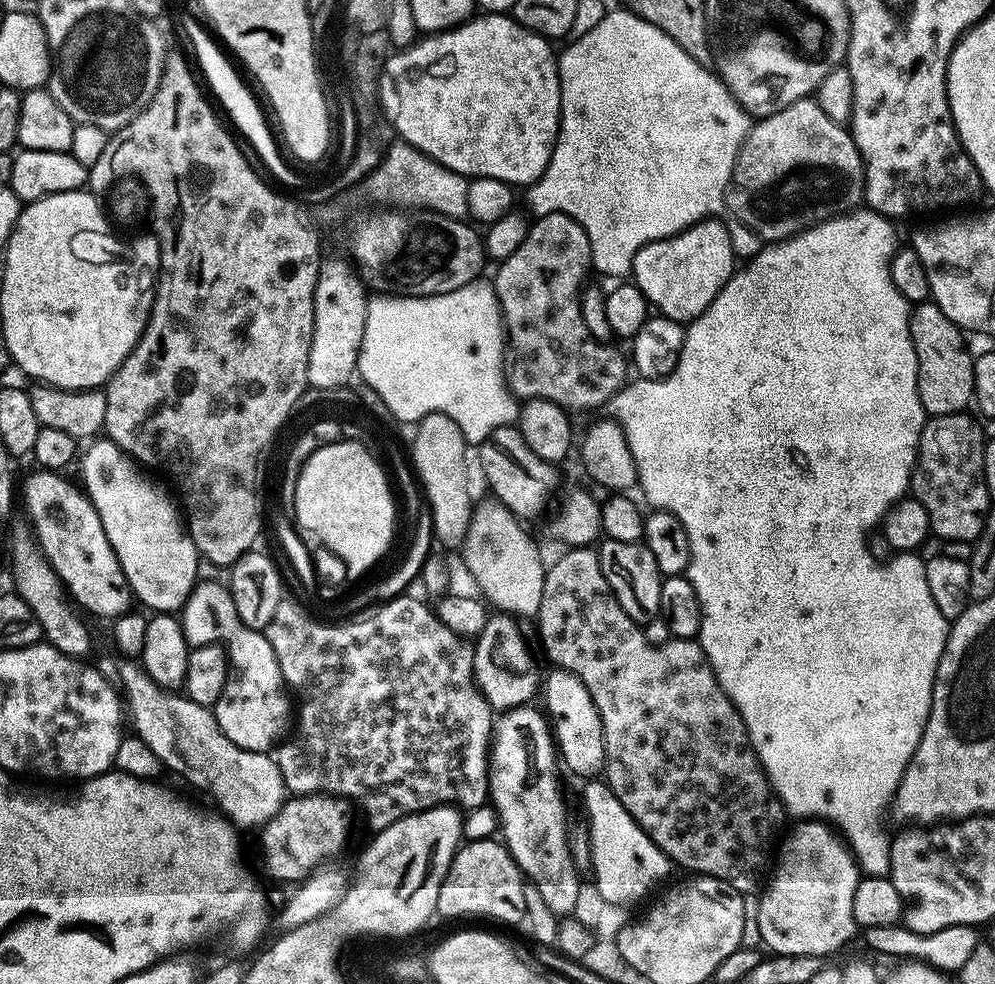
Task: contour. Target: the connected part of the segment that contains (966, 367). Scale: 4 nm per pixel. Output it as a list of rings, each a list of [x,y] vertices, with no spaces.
[[[925,302],[911,309],[910,338],[918,358],[918,398],[922,398],[925,413],[934,417],[965,411],[974,394],[974,356],[964,345],[965,333],[942,314],[937,304]]]

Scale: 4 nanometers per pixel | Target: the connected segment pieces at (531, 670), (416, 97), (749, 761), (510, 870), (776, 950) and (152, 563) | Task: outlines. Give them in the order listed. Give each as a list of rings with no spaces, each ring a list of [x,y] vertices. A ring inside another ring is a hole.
[[[507,614],[489,615],[486,626],[475,637],[472,657],[472,678],[476,689],[486,698],[493,710],[507,710],[527,705],[532,695],[538,692],[536,664],[528,653],[528,644],[520,633],[515,619]]]
[[[488,12],[476,14],[459,24],[457,28],[447,28],[445,32],[434,32],[417,39],[409,48],[393,51],[384,64],[384,71],[380,73],[378,85],[378,104],[382,109],[385,121],[392,123],[403,143],[414,146],[422,154],[434,158],[446,170],[454,170],[465,178],[498,178],[502,182],[513,186],[531,186],[540,179],[550,162],[550,154],[554,154],[554,146],[560,129],[560,107],[562,106],[562,90],[560,89],[560,65],[557,53],[552,53],[553,45],[545,36],[531,32],[526,26],[512,19],[511,15],[502,12]]]
[[[592,546],[568,548],[553,564],[551,561],[547,565],[542,586],[542,602],[538,614],[534,617],[534,624],[540,627],[540,644],[548,655],[549,665],[582,678],[586,690],[590,690],[590,698],[594,698],[594,706],[602,718],[602,734],[606,742],[602,776],[614,798],[618,798],[618,802],[626,806],[630,818],[634,818],[634,822],[642,826],[642,830],[652,839],[654,846],[665,852],[673,865],[680,867],[681,864],[682,867],[689,868],[687,871],[692,874],[718,878],[734,886],[734,890],[742,894],[755,893],[769,871],[770,861],[774,856],[774,845],[781,835],[780,827],[783,826],[784,820],[786,821],[784,803],[774,795],[772,785],[768,783],[768,776],[760,765],[760,759],[756,757],[756,752],[748,742],[748,727],[744,725],[738,710],[722,690],[700,643],[695,639],[676,640],[674,644],[676,648],[672,648],[673,646],[653,646],[646,642],[643,627],[635,624],[626,614],[626,610],[618,606],[618,598],[614,598],[614,590],[610,590],[610,582],[606,582],[606,574],[602,574],[600,553]]]
[[[489,838],[484,840],[469,840],[463,846],[457,848],[456,856],[452,860],[450,870],[446,874],[446,878],[442,882],[442,890],[438,890],[438,906],[436,907],[437,913],[442,917],[444,916],[489,916],[492,920],[501,920],[504,924],[520,924],[524,918],[524,911],[526,910],[525,899],[523,898],[523,888],[526,880],[522,875],[520,867],[514,862],[514,858],[504,847],[499,839]]]
[[[808,818],[795,824],[783,837],[772,870],[774,876],[769,877],[764,894],[759,895],[760,936],[773,955],[810,954],[826,958],[858,932],[853,910],[862,872],[855,853],[825,821]]]
[[[96,438],[85,448],[88,449],[85,452],[83,449],[82,452],[84,469],[80,472],[81,478],[84,479],[82,488],[87,492],[88,501],[94,506],[94,510],[98,510],[98,518],[102,518],[102,530],[106,530],[106,538],[110,538],[110,546],[122,566],[122,574],[126,574],[128,589],[139,603],[141,600],[145,604],[143,605],[145,609],[153,608],[151,610],[153,613],[179,613],[198,582],[199,576],[196,575],[200,572],[202,557],[194,546],[192,536],[188,533],[177,501],[173,497],[172,501],[168,497],[167,490],[159,488],[148,477],[151,475],[114,441]]]

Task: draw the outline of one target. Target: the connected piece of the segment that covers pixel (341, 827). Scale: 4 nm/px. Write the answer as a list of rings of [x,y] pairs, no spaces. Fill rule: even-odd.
[[[292,796],[285,800],[278,815],[258,832],[265,870],[276,880],[300,882],[321,865],[335,861],[335,856],[347,846],[352,832],[351,811],[349,801],[339,796]]]

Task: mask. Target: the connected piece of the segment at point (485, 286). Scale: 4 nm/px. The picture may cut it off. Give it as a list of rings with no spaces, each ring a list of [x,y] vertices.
[[[477,278],[469,282],[466,286],[458,286],[458,290],[450,290],[450,294],[438,294],[437,296],[394,296],[391,294],[376,294],[369,299],[366,310],[366,330],[362,334],[362,346],[360,347],[360,357],[356,363],[356,370],[359,379],[367,387],[370,387],[378,394],[389,408],[389,412],[401,425],[415,425],[426,414],[431,412],[441,412],[446,414],[462,430],[465,441],[469,445],[479,446],[488,439],[495,428],[508,426],[514,420],[514,397],[508,391],[508,385],[504,378],[504,365],[506,363],[506,333],[504,330],[504,317],[500,315],[500,303],[496,297],[496,285],[491,279]]]

